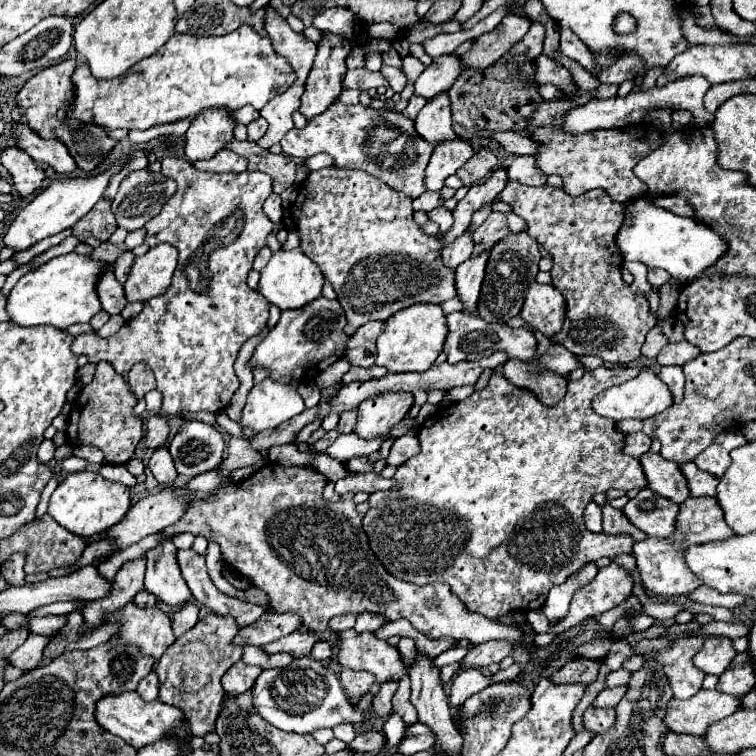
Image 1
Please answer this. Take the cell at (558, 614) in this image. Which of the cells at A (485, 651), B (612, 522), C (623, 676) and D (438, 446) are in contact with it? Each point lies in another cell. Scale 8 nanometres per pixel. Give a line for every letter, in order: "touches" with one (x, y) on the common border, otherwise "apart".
A: apart
B: apart
C: apart
D: touches (565, 581)

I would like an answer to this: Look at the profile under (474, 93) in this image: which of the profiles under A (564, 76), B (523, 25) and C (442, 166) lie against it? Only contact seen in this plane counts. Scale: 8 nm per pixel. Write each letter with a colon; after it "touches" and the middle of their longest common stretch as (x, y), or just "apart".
A: touches (535, 73)
B: touches (489, 65)
C: touches (463, 139)

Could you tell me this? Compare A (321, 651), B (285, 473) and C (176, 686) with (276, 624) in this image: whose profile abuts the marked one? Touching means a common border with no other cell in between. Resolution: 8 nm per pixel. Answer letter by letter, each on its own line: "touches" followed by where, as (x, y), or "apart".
A: apart
B: touches (291, 612)
C: touches (234, 638)

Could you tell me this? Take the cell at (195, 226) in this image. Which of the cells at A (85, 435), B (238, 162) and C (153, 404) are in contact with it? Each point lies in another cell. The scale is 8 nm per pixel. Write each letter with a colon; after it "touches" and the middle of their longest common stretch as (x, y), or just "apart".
A: touches (112, 366)
B: touches (216, 172)
C: touches (161, 400)

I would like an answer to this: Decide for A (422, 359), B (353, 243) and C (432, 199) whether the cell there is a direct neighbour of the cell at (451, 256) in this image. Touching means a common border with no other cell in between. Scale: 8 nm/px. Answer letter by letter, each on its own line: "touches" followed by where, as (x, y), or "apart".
A: apart
B: touches (442, 262)
C: apart

